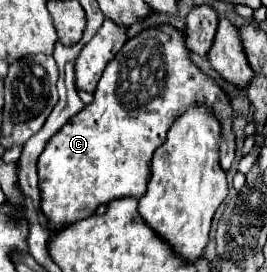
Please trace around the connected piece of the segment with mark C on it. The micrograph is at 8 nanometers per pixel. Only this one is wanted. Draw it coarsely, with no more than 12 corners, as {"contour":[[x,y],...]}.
{"contour":[[171,24],[127,40],[95,100],[39,156],[55,230],[145,194],[153,152],[193,102],[227,92]]}

